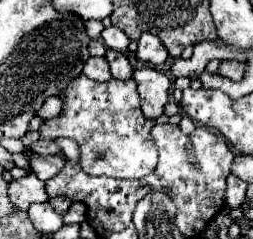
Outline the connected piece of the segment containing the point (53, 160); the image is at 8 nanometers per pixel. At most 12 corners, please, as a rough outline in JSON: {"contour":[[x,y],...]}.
{"contour":[[64,154],[34,156],[30,168],[44,182],[62,172]]}

